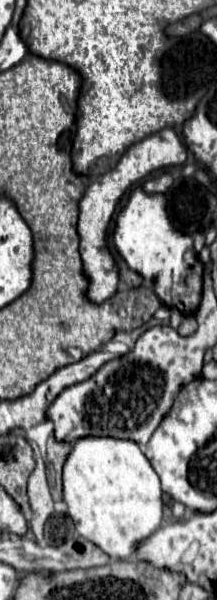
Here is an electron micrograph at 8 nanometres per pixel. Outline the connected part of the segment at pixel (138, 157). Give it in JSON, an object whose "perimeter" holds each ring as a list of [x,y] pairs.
{"perimeter":[[[165,127],[145,139],[141,139],[139,143],[133,143],[133,147],[129,147],[123,157],[119,159],[119,163],[107,171],[105,175],[101,175],[97,181],[89,183],[85,189],[85,195],[79,201],[79,221],[77,221],[77,233],[79,233],[79,251],[81,251],[81,261],[85,267],[85,277],[89,279],[89,301],[91,303],[103,303],[109,297],[115,295],[117,291],[117,267],[113,263],[111,251],[107,247],[105,235],[107,235],[107,227],[109,221],[115,213],[115,207],[119,203],[119,199],[123,197],[123,193],[135,185],[135,181],[145,179],[151,171],[159,171],[163,167],[171,167],[171,165],[183,165],[187,159],[187,151],[181,143],[181,139],[177,137],[177,133],[171,127]]]}

